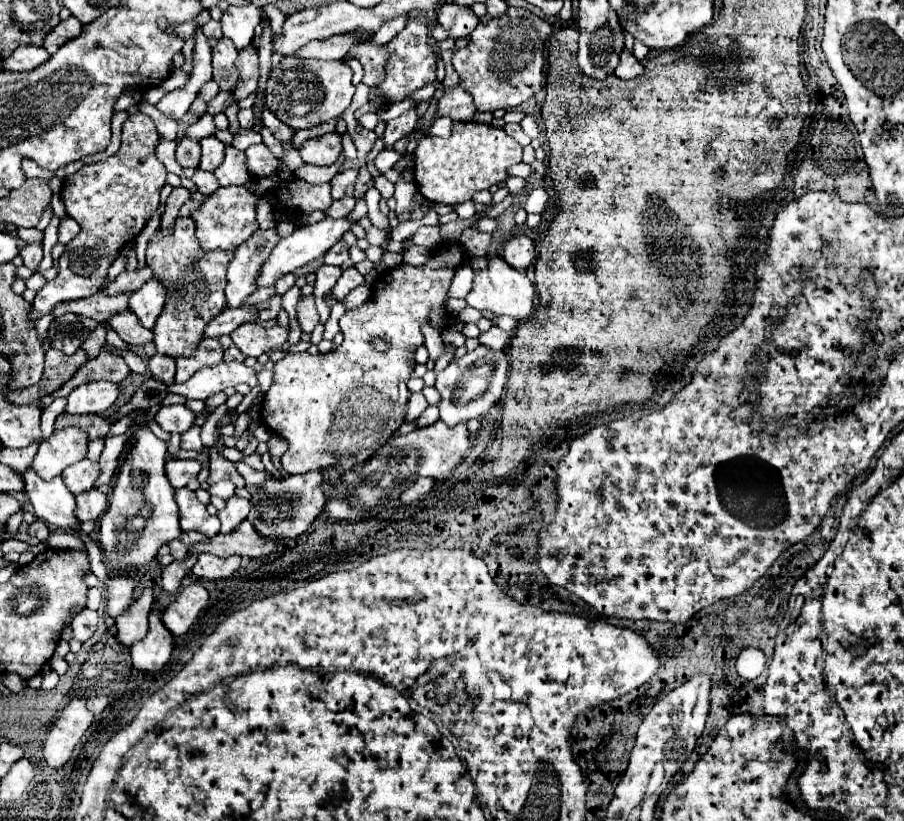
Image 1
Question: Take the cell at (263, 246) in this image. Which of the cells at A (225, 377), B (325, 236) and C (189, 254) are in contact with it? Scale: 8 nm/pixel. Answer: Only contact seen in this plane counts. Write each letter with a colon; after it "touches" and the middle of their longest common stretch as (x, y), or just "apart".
A: apart
B: touches (266, 261)
C: touches (226, 280)

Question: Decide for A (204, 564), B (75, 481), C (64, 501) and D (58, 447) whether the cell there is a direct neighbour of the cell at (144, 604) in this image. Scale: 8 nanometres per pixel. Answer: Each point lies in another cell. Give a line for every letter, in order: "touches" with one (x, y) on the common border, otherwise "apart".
A: apart
B: apart
C: apart
D: apart

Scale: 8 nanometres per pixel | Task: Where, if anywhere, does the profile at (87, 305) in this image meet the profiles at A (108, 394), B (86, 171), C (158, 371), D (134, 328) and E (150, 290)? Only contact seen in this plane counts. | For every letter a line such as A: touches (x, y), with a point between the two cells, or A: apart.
A: apart
B: touches (73, 300)
C: apart
D: touches (117, 313)
E: touches (128, 301)

